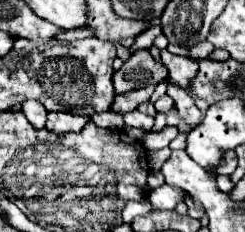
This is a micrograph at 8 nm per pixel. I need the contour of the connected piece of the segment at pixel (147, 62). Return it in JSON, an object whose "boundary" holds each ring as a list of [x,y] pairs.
{"boundary":[[[138,50],[126,62],[128,62],[128,82],[122,82],[122,76],[114,72],[116,94],[142,88],[148,84],[160,84],[168,76],[168,68],[162,62],[156,62],[148,50]]]}

